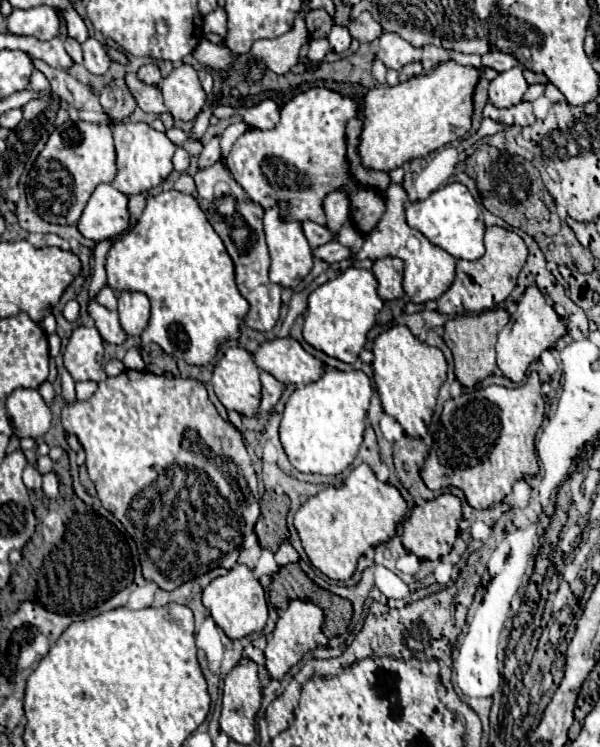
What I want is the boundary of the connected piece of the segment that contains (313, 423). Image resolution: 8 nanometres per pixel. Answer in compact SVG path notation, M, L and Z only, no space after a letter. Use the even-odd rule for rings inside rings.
M328 370L318 382L294 390L286 402L286 410L280 422L280 440L288 454L290 464L300 472L312 472L322 476L338 476L340 472L344 472L354 462L358 448L362 444L370 396L372 396L370 378L362 370L352 370L352 372Z

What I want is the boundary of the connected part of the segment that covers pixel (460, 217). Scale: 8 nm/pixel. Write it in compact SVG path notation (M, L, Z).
M460 182L446 184L444 188L434 190L426 200L412 202L406 208L406 220L410 228L420 230L434 246L446 250L454 258L478 260L484 254L482 236L486 232L486 226L482 222L482 212L468 188Z

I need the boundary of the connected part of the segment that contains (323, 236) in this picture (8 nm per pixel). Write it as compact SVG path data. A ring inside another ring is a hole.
M306 220L306 222L302 222L302 230L306 230L306 240L312 250L332 240L332 232L326 226L318 226L318 224Z

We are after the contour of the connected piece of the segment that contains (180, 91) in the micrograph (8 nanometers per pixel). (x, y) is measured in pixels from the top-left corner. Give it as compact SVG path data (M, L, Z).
M180 64L162 80L162 98L174 120L194 120L204 102L206 94L200 86L198 74L192 66Z

